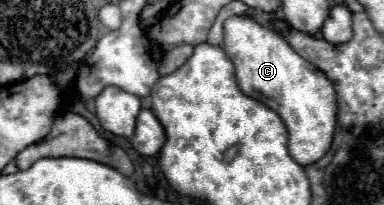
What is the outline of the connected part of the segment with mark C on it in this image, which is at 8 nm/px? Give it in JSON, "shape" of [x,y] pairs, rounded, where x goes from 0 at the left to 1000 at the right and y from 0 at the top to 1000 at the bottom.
{"shape":[[[602,78],[581,117],[586,146],[586,263],[612,322],[622,439],[669,449],[674,478],[716,537],[753,644],[753,751],[784,800],[826,790],[867,683],[867,624],[878,595],[878,498],[867,410],[852,371],[779,273],[711,137],[690,137],[654,88]]]}

